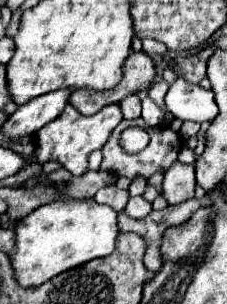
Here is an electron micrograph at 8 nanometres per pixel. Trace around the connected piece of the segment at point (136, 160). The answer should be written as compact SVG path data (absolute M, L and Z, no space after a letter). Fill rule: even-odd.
M143 119L121 121L121 123L115 127L111 139L109 139L109 141L105 143L105 147L103 147L103 163L101 163L101 169L113 171L115 175L123 175L123 177L127 177L127 179L131 179L131 181L133 181L135 177L145 177L145 179L149 179L149 177L151 177L153 173L157 173L157 171L167 171L167 169L177 161L177 155L179 155L181 147L183 147L181 135L175 133L173 129L169 129L169 127L145 127L145 125L143 125ZM127 127L141 127L141 129L145 129L145 131L149 133L149 143L147 143L147 147L145 147L143 151L131 155L131 153L127 153L127 151L119 145L121 133L123 133Z

